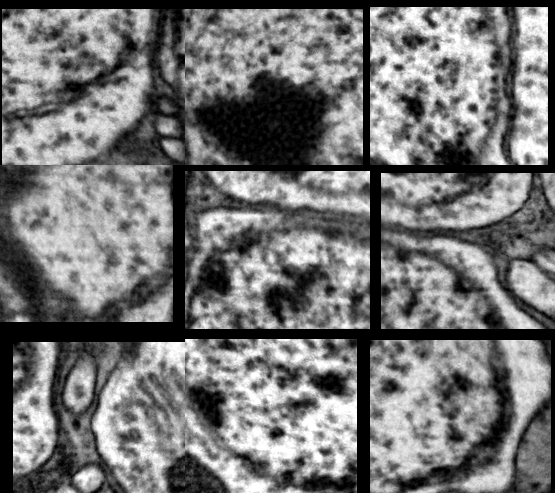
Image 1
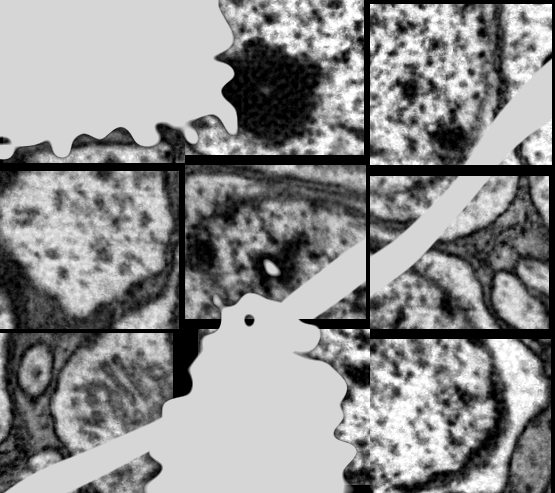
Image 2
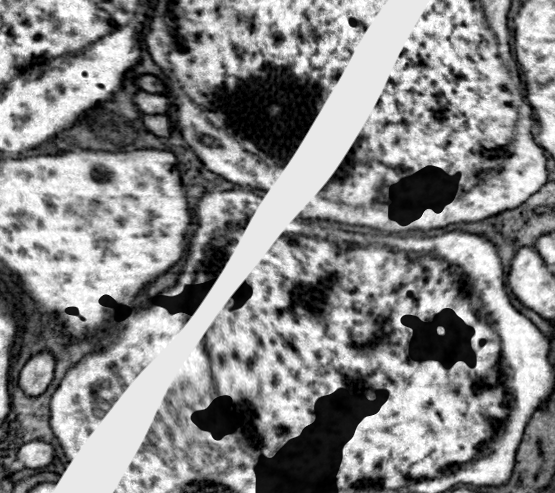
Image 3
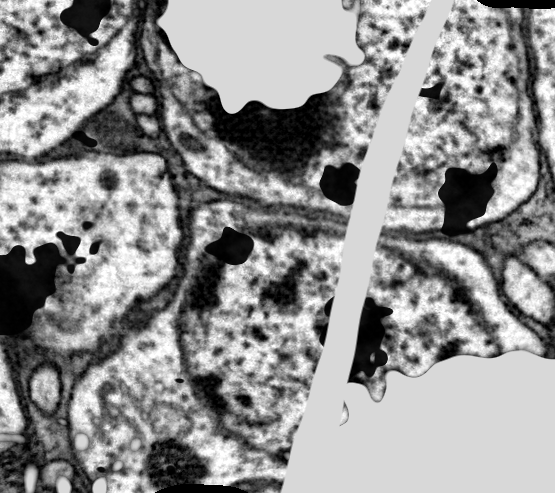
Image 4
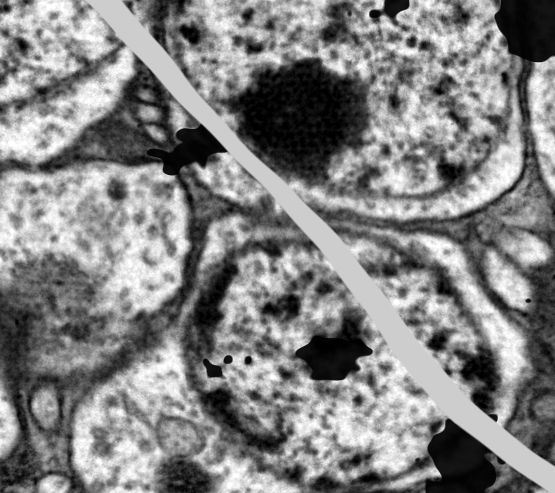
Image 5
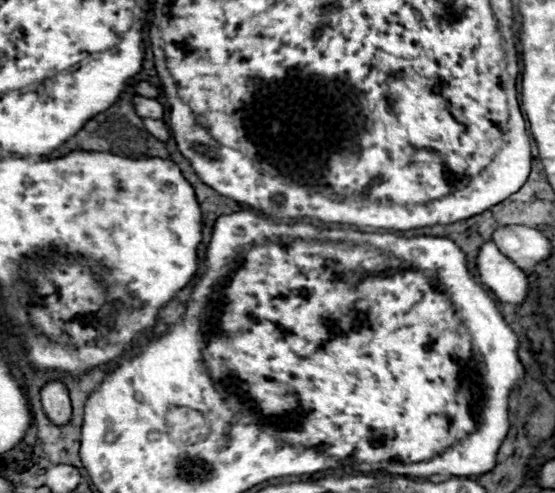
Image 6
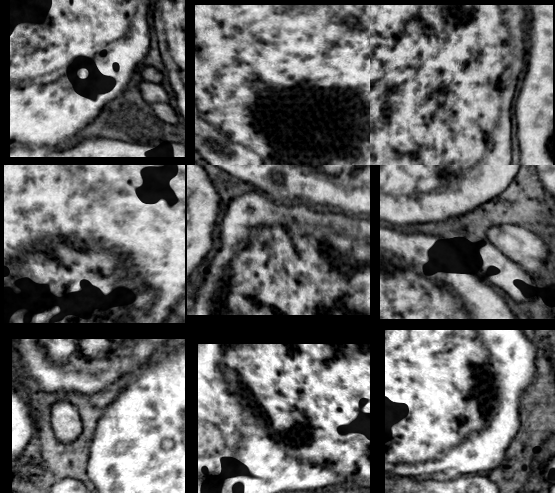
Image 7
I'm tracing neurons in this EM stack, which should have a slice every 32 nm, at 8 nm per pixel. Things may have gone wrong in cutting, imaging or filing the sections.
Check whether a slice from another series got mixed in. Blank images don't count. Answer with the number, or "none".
none

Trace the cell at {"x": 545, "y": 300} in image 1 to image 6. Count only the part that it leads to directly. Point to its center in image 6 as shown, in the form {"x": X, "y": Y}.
{"x": 510, "y": 285}

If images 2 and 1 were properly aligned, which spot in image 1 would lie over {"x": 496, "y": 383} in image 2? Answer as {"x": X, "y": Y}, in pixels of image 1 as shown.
{"x": 497, "y": 369}

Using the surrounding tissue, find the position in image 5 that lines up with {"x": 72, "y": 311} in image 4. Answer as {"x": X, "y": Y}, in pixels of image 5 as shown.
{"x": 77, "y": 325}

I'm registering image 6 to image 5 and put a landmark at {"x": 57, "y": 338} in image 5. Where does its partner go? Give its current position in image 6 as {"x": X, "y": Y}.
{"x": 66, "y": 327}

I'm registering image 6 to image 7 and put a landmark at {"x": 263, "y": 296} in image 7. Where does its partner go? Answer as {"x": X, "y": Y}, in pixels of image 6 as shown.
{"x": 262, "y": 313}

